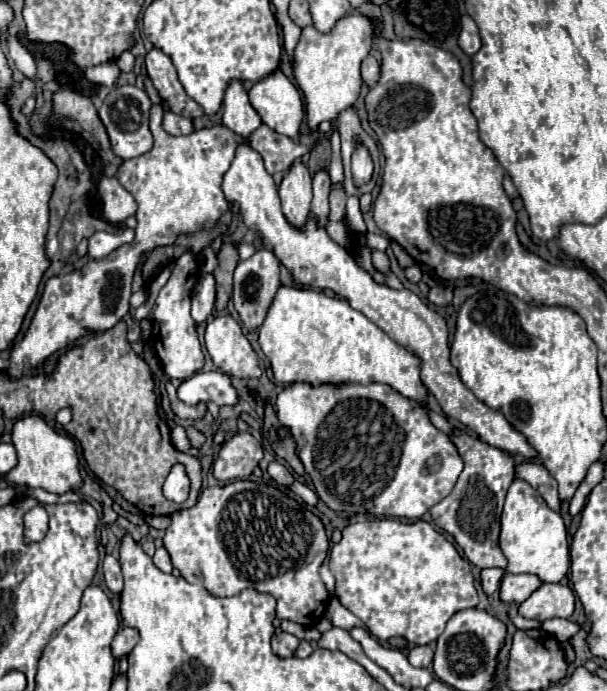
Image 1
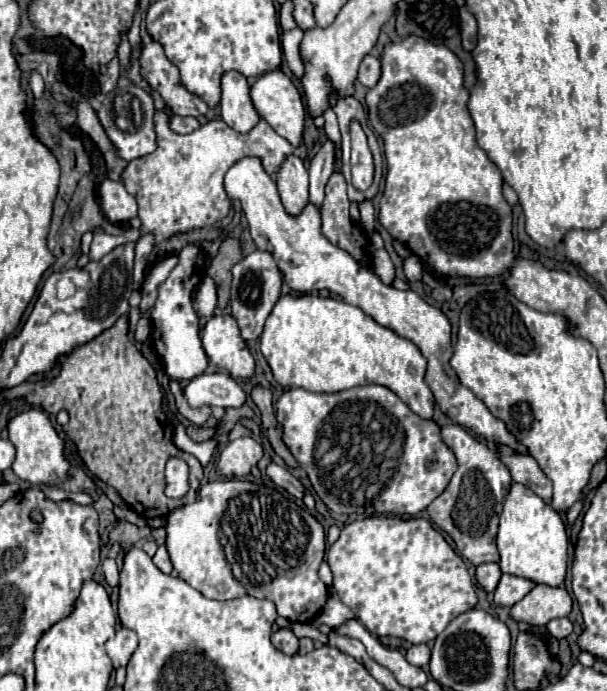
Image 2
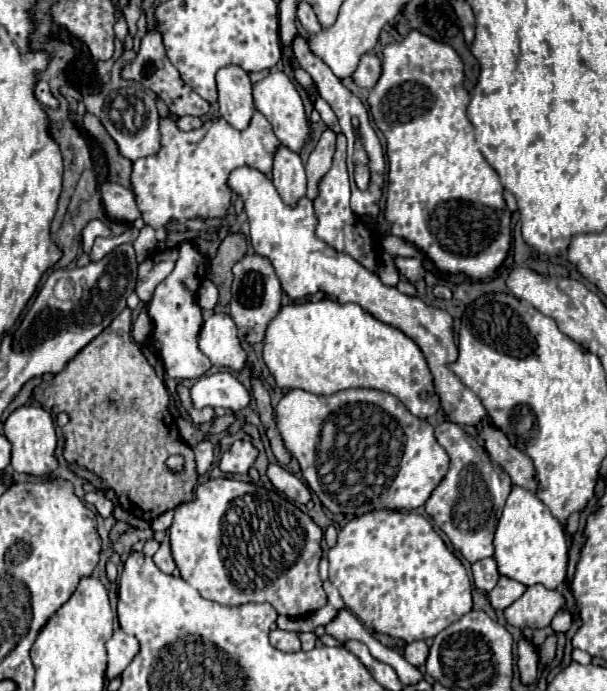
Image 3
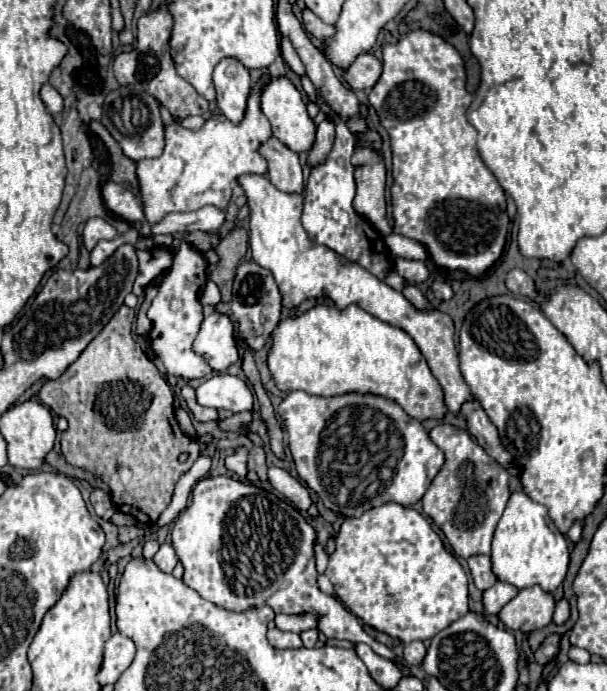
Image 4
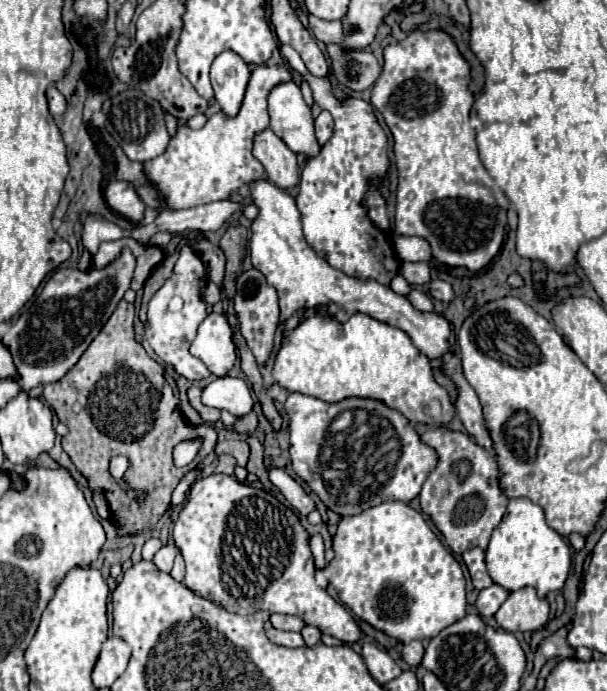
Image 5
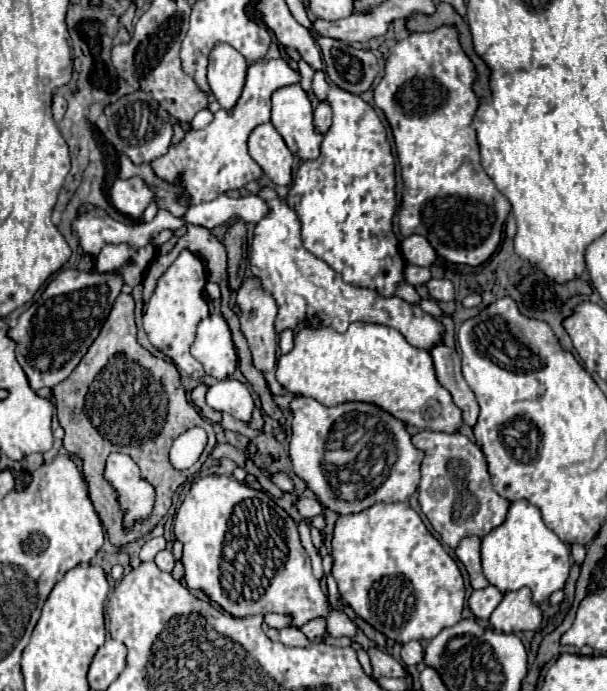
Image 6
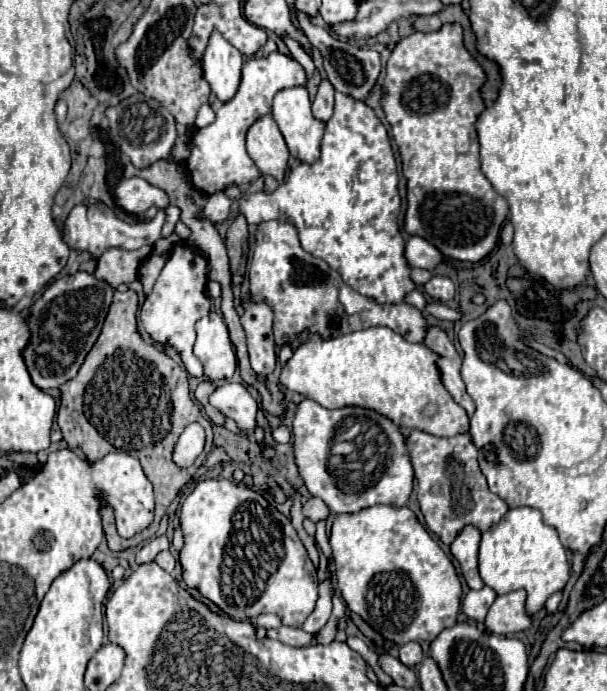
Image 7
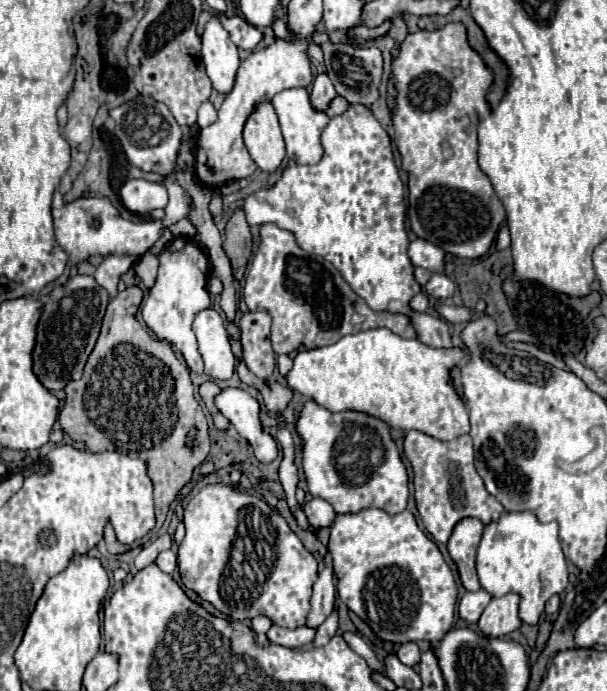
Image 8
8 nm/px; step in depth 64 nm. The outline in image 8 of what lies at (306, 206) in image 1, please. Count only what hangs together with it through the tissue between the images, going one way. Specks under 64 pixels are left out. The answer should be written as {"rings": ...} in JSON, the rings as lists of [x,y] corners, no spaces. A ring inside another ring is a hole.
{"rings":[[[272,102],[256,104],[244,126],[244,144],[260,170],[274,172],[280,166],[286,150]]]}

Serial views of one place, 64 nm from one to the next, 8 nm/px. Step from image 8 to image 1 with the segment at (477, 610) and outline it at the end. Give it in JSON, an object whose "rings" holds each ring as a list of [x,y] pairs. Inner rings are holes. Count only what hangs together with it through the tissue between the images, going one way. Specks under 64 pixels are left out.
{"rings":[[[504,574],[500,584],[500,600],[508,604],[522,604],[538,586],[540,578],[532,574]]]}

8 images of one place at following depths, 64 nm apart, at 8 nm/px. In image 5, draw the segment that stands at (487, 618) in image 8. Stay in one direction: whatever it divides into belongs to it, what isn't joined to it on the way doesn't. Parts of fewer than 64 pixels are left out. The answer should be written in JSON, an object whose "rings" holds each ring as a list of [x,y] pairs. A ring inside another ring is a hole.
{"rings":[[[534,588],[510,592],[508,600],[494,614],[496,624],[506,632],[534,632],[548,620],[548,602],[536,596]]]}

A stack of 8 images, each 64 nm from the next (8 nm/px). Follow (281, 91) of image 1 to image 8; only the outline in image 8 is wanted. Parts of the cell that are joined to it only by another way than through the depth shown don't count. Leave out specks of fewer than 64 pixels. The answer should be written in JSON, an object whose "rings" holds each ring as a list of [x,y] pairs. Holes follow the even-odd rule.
{"rings":[[[306,88],[282,90],[272,98],[272,104],[280,118],[280,128],[282,128],[284,142],[286,142],[286,156],[294,160],[296,164],[318,164],[320,156],[324,154],[324,148],[320,144],[320,134],[328,126],[330,118],[322,110],[316,110],[310,104],[310,96]]]}

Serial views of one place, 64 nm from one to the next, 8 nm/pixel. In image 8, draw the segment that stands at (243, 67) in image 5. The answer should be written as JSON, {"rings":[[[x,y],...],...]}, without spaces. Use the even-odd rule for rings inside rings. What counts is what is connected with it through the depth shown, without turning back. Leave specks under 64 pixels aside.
{"rings":[[[212,16],[204,26],[202,62],[206,66],[206,74],[212,80],[212,86],[218,92],[228,92],[234,84],[240,58],[236,44],[232,44],[228,32],[224,30],[224,26],[216,16]]]}

